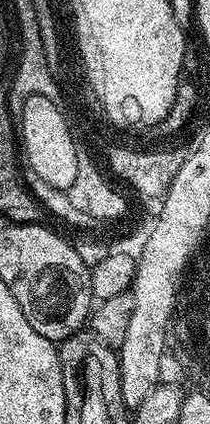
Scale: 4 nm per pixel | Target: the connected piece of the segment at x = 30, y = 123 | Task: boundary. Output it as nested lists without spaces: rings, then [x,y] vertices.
[[[33,95],[24,101],[16,123],[20,128],[20,151],[25,166],[27,163],[32,174],[48,181],[52,189],[69,192],[70,186],[76,181],[76,150],[63,113],[54,108],[44,95]]]

